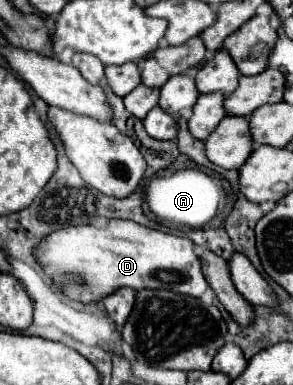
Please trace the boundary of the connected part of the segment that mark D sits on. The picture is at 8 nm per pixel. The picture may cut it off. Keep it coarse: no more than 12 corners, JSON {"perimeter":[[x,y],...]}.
{"perimeter":[[120,219],[36,247],[66,297],[208,289],[192,241]]}

